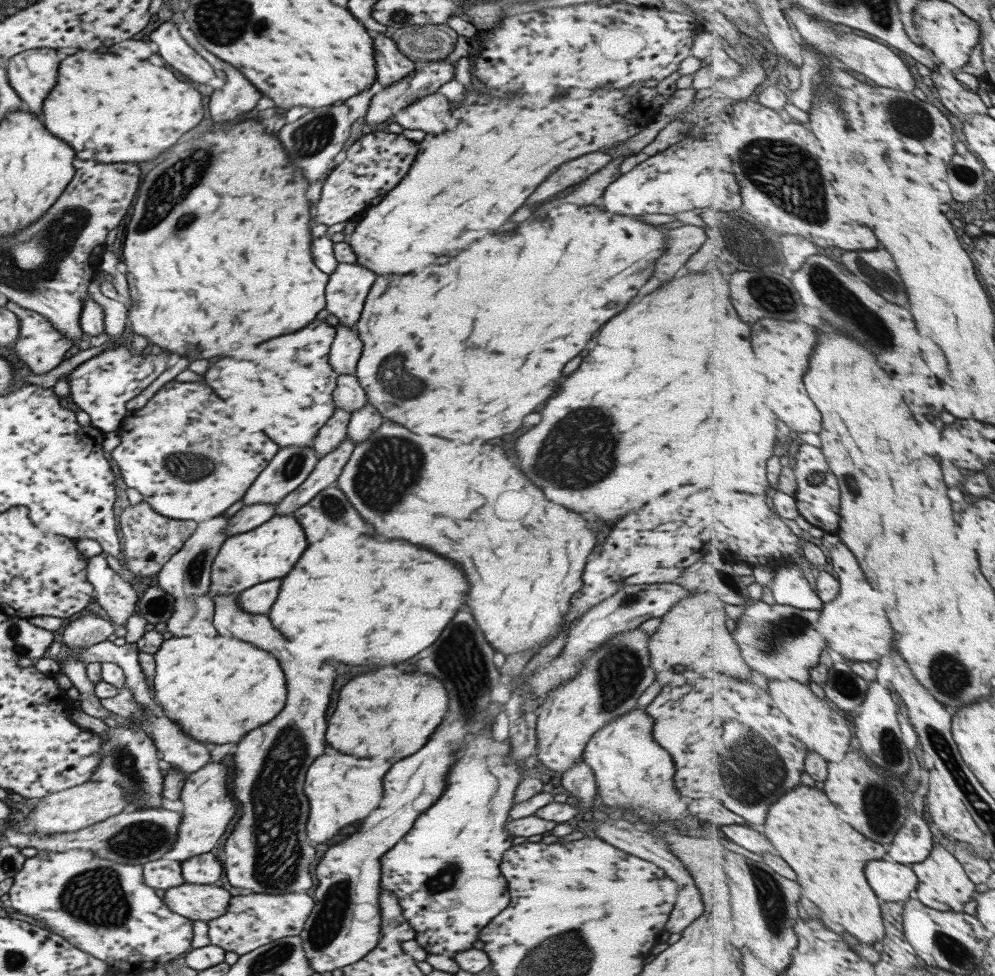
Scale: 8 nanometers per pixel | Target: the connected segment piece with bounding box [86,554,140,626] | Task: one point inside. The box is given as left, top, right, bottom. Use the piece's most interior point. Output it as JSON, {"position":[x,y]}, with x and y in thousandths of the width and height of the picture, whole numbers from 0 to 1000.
{"position":[118,612]}

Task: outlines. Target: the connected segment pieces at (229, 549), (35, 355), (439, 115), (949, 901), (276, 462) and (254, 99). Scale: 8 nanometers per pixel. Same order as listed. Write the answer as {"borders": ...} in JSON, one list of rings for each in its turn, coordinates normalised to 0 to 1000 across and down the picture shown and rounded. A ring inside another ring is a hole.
{"borders":[[[[292,527],[275,528],[271,533],[246,546],[230,549],[221,561],[211,584],[211,609],[242,608],[263,596],[285,590],[310,561],[311,553],[304,538]]],[[[7,308],[5,315],[19,326],[20,340],[14,359],[33,379],[34,383],[45,383],[56,377],[70,359],[72,350],[43,322],[19,315]]],[[[440,93],[435,95],[403,111],[396,123],[408,133],[424,133],[433,138],[456,129],[458,123],[452,117],[452,103]]],[[[944,864],[931,883],[924,883],[916,887],[926,900],[926,907],[921,914],[921,919],[937,930],[949,934],[969,934],[971,926],[983,918],[982,904],[975,900],[969,884],[958,872],[951,871]]],[[[315,456],[281,458],[247,503],[243,512],[245,517],[279,516],[310,490],[320,472],[321,467]]],[[[201,46],[193,48],[214,68],[215,72],[222,72],[227,76],[227,86],[215,92],[211,100],[209,117],[213,117],[213,123],[235,123],[257,110],[263,96],[259,96],[259,92],[235,68],[231,68],[229,64],[225,64],[205,48],[201,49]]]]}

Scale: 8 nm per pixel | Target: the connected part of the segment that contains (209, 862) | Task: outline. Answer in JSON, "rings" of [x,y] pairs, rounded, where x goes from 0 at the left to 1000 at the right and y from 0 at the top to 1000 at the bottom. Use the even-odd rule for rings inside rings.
{"rings":[[[213,874],[200,875],[182,883],[183,898],[187,905],[214,907],[223,898],[224,886]]]}

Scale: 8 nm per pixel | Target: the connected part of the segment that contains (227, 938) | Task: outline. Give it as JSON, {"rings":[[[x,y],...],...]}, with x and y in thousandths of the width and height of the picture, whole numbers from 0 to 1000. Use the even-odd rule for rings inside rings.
{"rings":[[[252,914],[234,918],[227,934],[222,940],[209,944],[210,962],[215,969],[223,970],[240,980],[250,976],[279,962],[299,959],[316,930],[318,923],[308,914],[283,916],[263,916]]]}

